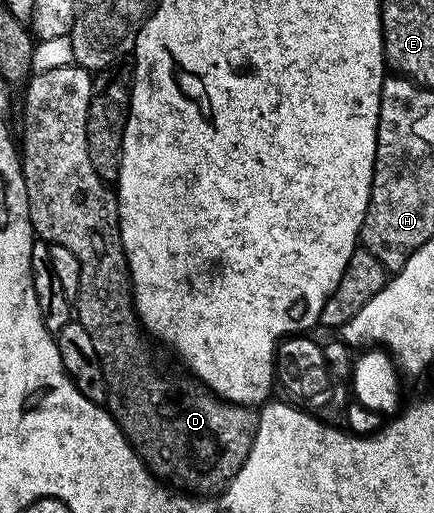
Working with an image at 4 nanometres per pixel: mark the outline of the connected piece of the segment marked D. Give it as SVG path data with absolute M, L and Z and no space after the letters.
M72 65L65 68L49 69L47 72L32 74L25 83L27 92L23 95L23 143L21 139L21 162L23 164L23 176L25 177L25 189L27 190L27 204L29 205L29 217L31 227L40 240L48 244L56 243L65 245L73 257L77 257L79 266L79 295L73 300L74 310L77 312L77 321L93 337L93 349L99 358L99 364L103 370L103 387L107 391L105 406L107 412L113 417L113 421L121 429L121 433L129 441L129 445L139 454L156 479L170 485L176 492L186 493L192 497L211 497L226 487L227 482L237 474L239 467L247 460L249 449L255 440L255 426L259 423L258 414L252 408L245 407L241 403L231 403L227 399L220 399L204 387L198 379L190 374L171 375L159 364L155 351L150 347L148 336L145 334L139 316L133 306L133 292L131 290L131 271L127 267L125 249L121 241L121 229L119 228L119 196L114 190L107 191L108 184L93 169L93 161L89 161L89 145L87 144L87 114L91 104L91 92L93 90L93 75L88 68Z

